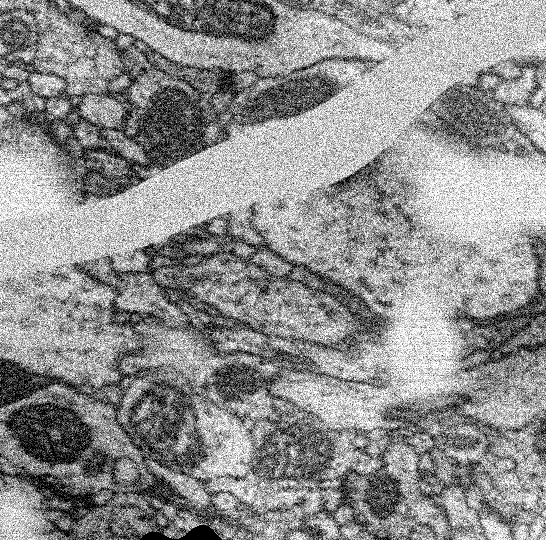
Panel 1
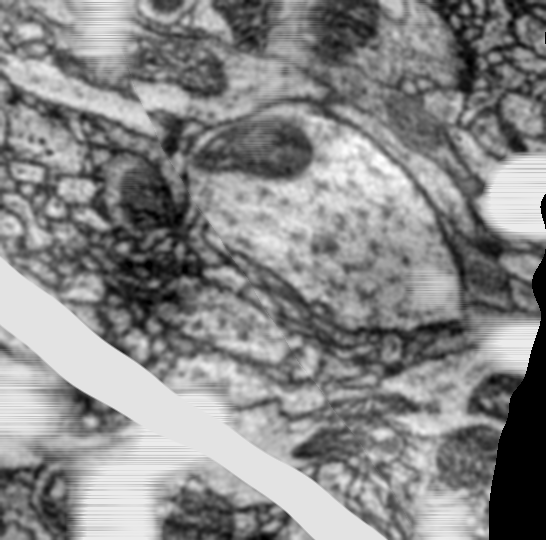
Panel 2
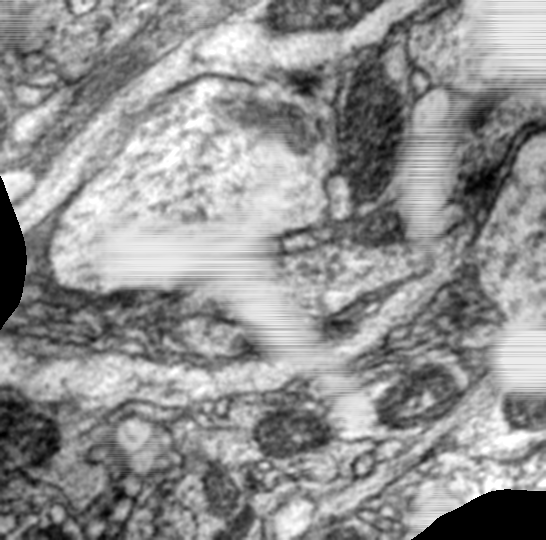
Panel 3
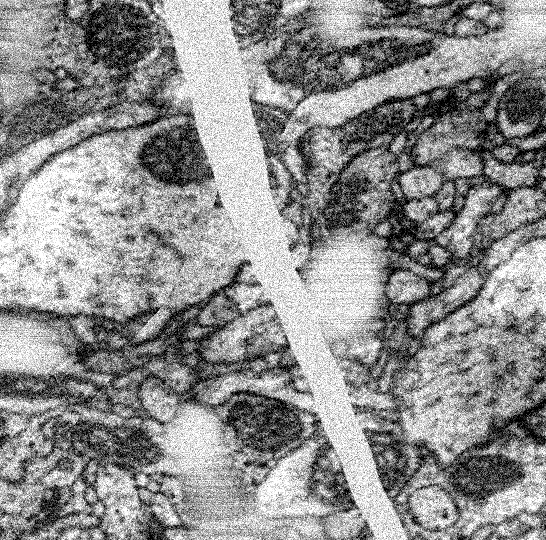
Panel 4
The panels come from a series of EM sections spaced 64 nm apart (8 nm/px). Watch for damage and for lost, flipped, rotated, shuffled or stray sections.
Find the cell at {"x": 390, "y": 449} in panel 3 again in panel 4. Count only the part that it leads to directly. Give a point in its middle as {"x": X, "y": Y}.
{"x": 347, "y": 526}

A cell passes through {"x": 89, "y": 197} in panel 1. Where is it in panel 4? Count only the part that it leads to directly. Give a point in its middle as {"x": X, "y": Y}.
{"x": 403, "y": 286}

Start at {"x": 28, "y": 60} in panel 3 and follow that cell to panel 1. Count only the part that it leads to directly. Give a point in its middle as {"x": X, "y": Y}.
{"x": 508, "y": 68}

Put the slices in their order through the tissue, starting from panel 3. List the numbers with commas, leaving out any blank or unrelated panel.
3, 1, 2, 4

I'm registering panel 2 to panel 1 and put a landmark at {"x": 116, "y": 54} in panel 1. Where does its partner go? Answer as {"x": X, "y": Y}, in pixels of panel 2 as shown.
{"x": 82, "y": 135}

